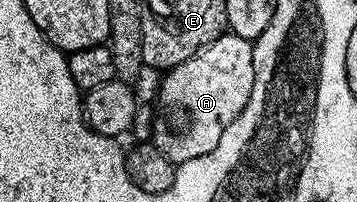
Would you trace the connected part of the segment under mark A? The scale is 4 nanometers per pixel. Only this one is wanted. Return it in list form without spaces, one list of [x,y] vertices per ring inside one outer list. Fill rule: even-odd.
[[[224,32],[216,42],[199,51],[198,55],[181,64],[177,64],[172,70],[162,75],[163,87],[159,90],[159,111],[155,114],[155,127],[151,134],[153,144],[176,164],[188,162],[199,156],[205,156],[217,148],[221,140],[221,132],[237,120],[237,116],[249,104],[253,84],[255,83],[255,65],[253,64],[253,42],[250,38],[242,38],[230,32]]]

